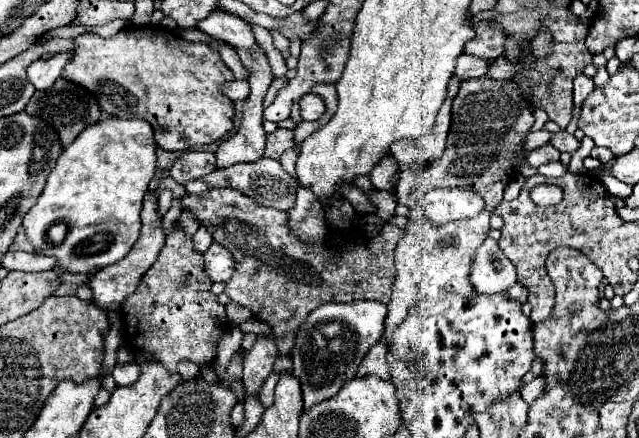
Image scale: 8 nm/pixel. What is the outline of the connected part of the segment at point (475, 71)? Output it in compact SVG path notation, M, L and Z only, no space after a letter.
M462 54L458 58L458 66L454 70L454 76L462 78L462 80L468 80L468 78L474 78L474 76L484 76L492 62L494 60L488 60L488 58L472 58L468 54Z

